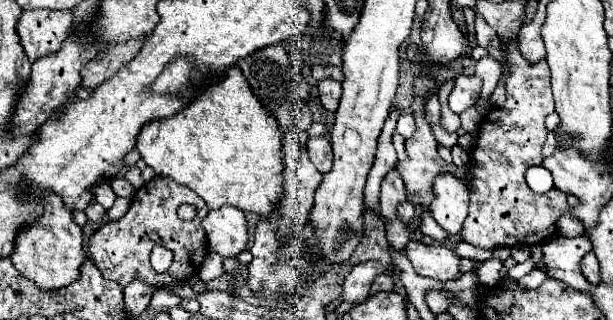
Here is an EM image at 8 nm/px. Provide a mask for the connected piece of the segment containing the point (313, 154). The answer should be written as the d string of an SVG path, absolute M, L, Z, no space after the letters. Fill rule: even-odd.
M327 137L309 139L307 141L307 151L309 151L309 159L317 167L317 171L321 175L329 173L329 169L333 167L333 149L329 145L329 139Z

